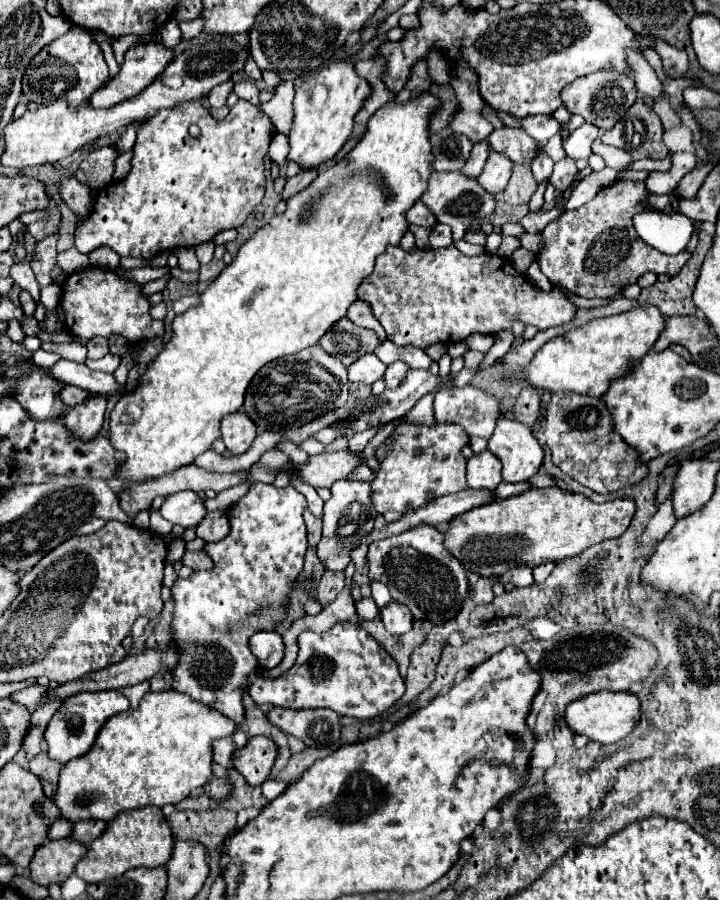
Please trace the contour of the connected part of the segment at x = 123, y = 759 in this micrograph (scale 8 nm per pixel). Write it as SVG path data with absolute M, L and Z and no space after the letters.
M160 691L146 693L140 701L138 709L128 709L124 713L114 715L104 723L98 733L98 739L90 753L72 759L60 771L58 781L58 797L56 805L62 817L70 821L80 819L104 819L110 821L120 811L142 809L148 805L164 807L176 805L190 795L192 789L204 787L212 777L212 743L216 739L228 737L236 731L236 723L214 711L204 703L196 703L190 695L178 691Z

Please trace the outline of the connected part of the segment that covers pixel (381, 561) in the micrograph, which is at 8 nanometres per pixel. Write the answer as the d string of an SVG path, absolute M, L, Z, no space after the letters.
M430 525L372 543L368 549L368 567L370 581L384 583L392 599L406 605L416 621L442 625L458 615L468 595L466 567L444 547L444 533Z

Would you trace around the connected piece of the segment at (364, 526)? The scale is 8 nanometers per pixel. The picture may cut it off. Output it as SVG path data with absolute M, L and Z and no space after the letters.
M336 481L330 491L332 497L324 505L324 529L318 543L318 557L326 569L342 571L350 563L352 547L374 529L378 511L376 507L372 507L372 489L368 481Z

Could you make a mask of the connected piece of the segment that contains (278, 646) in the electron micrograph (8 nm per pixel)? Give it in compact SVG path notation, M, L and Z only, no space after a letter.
M258 631L248 645L258 659L260 669L274 669L284 657L284 643L276 631Z

